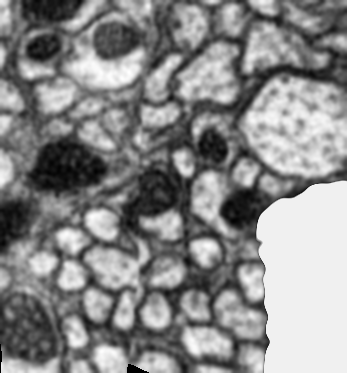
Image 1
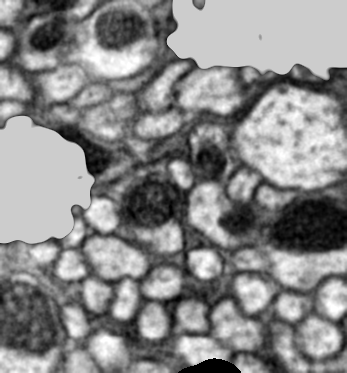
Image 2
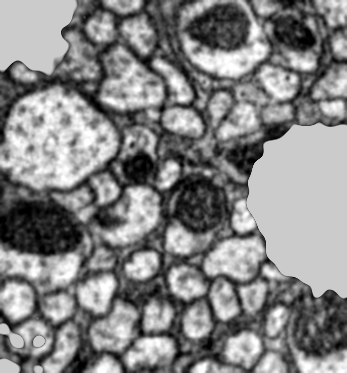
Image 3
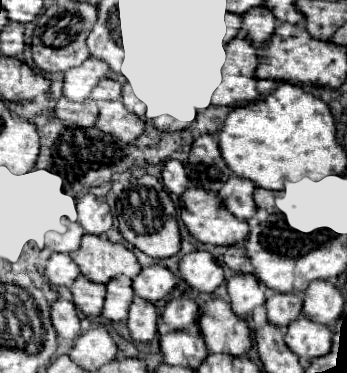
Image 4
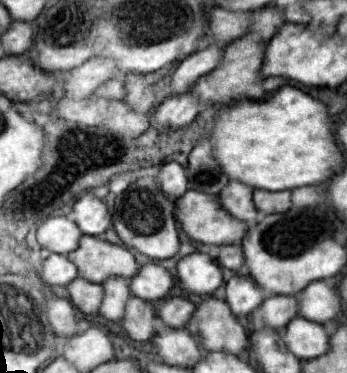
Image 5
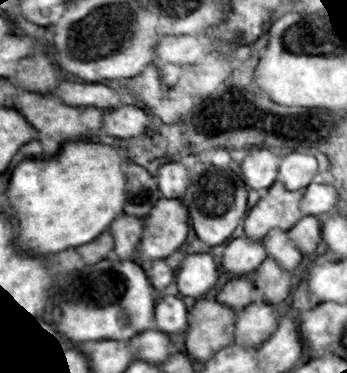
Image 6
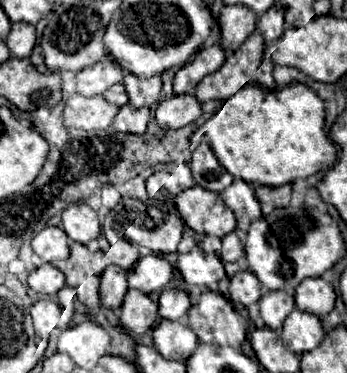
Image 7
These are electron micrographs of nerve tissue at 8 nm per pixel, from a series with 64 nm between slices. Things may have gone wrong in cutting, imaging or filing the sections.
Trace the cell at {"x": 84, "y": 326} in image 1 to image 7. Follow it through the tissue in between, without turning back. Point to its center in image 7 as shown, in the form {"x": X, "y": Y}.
{"x": 47, "y": 315}

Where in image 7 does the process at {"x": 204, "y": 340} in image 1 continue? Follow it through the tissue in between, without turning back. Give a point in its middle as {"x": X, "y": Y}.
{"x": 173, "y": 340}

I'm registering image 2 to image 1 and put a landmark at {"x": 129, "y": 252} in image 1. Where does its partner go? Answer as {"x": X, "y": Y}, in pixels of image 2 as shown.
{"x": 130, "y": 242}

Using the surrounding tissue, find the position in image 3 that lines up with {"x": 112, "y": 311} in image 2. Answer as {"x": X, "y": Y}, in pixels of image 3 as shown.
{"x": 234, "y": 311}

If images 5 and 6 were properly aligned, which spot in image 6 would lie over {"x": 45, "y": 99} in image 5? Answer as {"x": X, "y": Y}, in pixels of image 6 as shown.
{"x": 239, "y": 46}

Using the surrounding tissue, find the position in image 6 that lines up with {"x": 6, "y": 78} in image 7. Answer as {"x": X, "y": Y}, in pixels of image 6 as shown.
{"x": 253, "y": 5}

